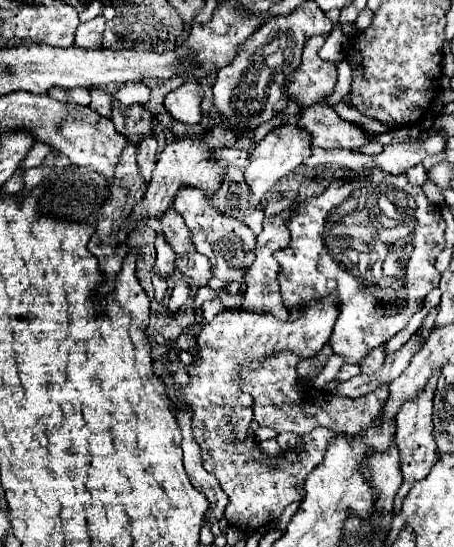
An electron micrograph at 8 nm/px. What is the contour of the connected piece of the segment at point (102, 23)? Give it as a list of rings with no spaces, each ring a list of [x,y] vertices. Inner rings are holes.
[[[94,17],[88,23],[82,23],[76,31],[76,39],[74,43],[78,47],[102,47],[102,31],[106,27],[106,19],[104,17]]]

